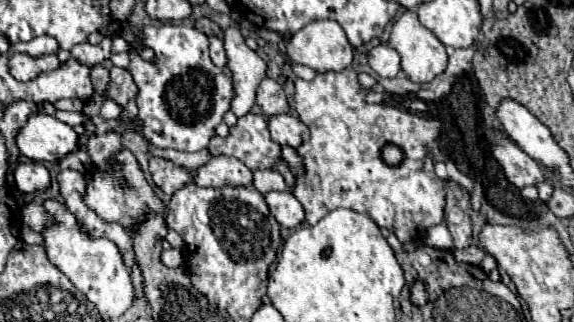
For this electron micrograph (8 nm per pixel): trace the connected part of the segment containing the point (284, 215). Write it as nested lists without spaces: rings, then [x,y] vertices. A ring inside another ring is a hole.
[[[271,191],[265,195],[265,201],[271,209],[271,215],[279,221],[281,227],[299,227],[305,221],[305,213],[303,213],[303,205],[295,199],[293,193],[285,191]]]

